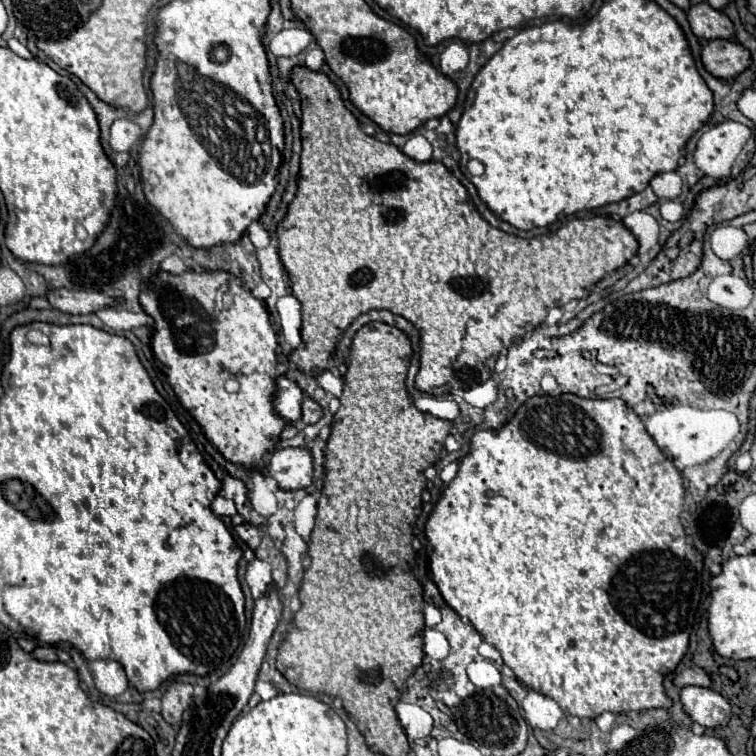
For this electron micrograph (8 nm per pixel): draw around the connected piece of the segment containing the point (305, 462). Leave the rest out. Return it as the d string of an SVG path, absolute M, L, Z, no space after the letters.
M309 448L275 450L265 466L265 474L275 478L283 490L307 488L313 478L313 456Z

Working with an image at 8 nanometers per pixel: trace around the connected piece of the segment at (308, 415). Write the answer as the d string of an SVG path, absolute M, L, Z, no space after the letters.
M305 396L305 402L303 402L303 424L315 424L319 422L323 416L323 408L309 396Z

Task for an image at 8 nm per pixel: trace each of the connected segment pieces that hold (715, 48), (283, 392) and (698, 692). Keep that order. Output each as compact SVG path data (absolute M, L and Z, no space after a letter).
M733 40L709 42L707 46L703 46L701 60L713 76L723 80L735 78L737 74L745 72L753 64L751 52L745 46L735 44Z
M287 376L277 378L277 394L275 394L275 408L277 412L291 424L301 418L301 402L305 392Z
M687 686L681 690L681 702L685 712L699 724L707 728L725 726L731 718L731 704L725 696L711 688Z

